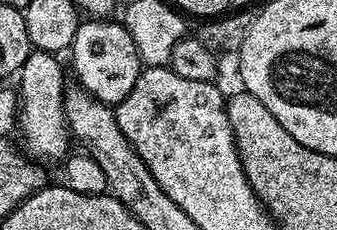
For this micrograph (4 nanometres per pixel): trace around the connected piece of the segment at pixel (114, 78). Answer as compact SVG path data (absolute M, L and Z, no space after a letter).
M91 17L80 22L69 48L69 56L75 66L75 75L79 78L76 79L78 86L84 87L97 101L118 105L129 97L145 66L137 53L137 45L133 45L133 37L129 37L129 29L122 22L111 21L107 17Z

